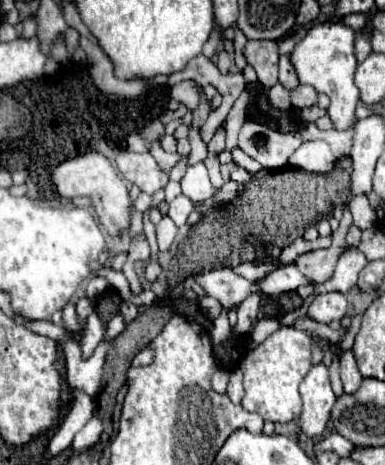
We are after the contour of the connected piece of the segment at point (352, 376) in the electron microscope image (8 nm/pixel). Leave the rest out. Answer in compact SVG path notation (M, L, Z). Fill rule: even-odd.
M346 349L342 353L342 357L340 357L340 377L342 377L346 393L354 393L358 389L360 381L362 381L362 375L358 371L358 365L356 365L352 349Z

